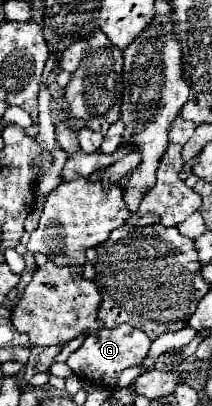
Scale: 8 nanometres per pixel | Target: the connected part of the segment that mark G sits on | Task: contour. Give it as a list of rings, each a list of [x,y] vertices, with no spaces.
[[[123,323],[115,329],[93,331],[83,341],[83,345],[71,353],[69,367],[81,381],[87,381],[95,387],[115,387],[121,371],[127,367],[139,367],[147,357],[147,353],[149,353],[149,337],[143,331]]]

